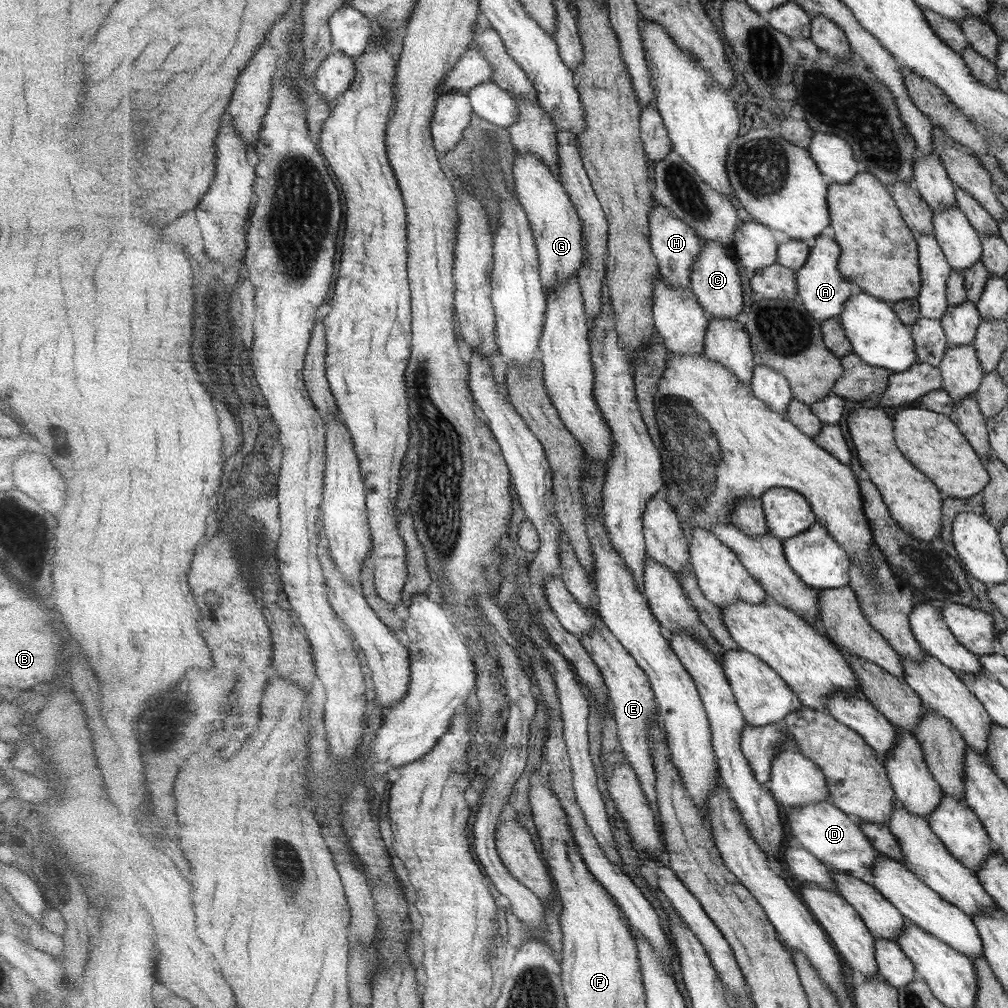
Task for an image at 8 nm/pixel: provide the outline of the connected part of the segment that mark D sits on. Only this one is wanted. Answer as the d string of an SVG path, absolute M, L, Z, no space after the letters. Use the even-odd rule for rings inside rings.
M831 800L795 807L790 815L787 814L787 819L793 839L820 858L831 870L852 874L873 884L874 864L882 852L875 848L857 819L843 812Z

